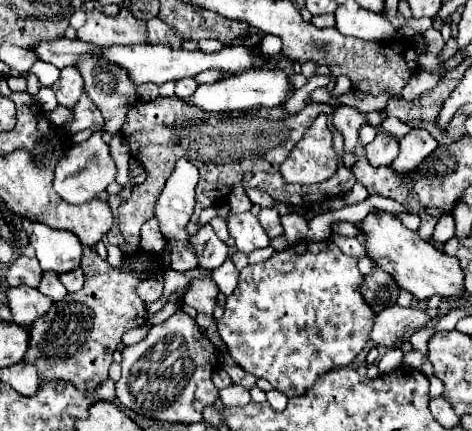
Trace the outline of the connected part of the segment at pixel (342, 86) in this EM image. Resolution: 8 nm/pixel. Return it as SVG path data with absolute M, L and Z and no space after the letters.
M336 77L336 85L334 85L334 89L332 89L332 99L340 99L342 95L346 95L348 91L352 89L352 83L350 83L350 79L348 77Z

